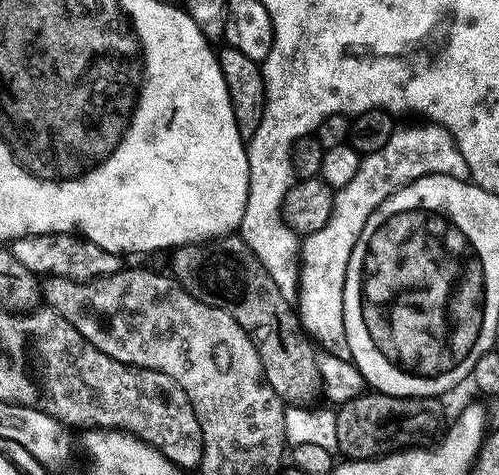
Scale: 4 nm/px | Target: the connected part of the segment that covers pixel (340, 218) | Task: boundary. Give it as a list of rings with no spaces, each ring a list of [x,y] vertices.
[[[419,122],[416,128],[396,127],[395,133],[389,142],[385,142],[385,146],[381,146],[381,150],[360,159],[357,174],[335,192],[329,222],[325,222],[321,230],[301,240],[301,263],[298,265],[297,279],[299,323],[326,355],[346,360],[351,354],[349,342],[345,338],[343,317],[345,274],[349,254],[353,254],[353,246],[357,246],[357,238],[361,238],[361,230],[365,230],[365,222],[369,222],[373,210],[377,210],[381,202],[417,178],[448,176],[465,180],[470,174],[469,166],[465,158],[461,158],[461,150],[457,150],[455,140],[439,124],[430,122]]]

